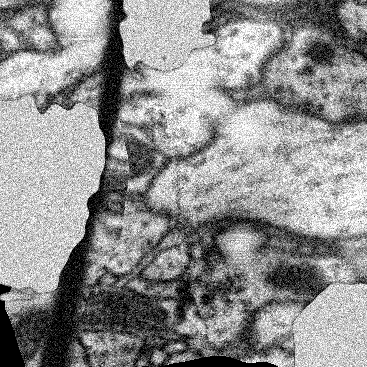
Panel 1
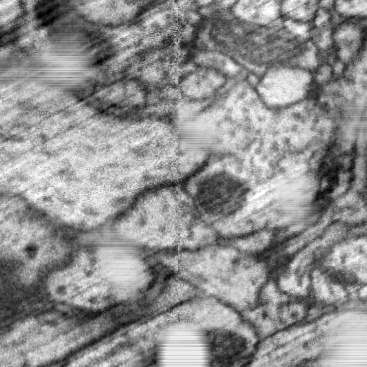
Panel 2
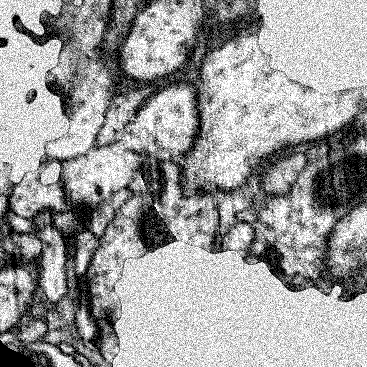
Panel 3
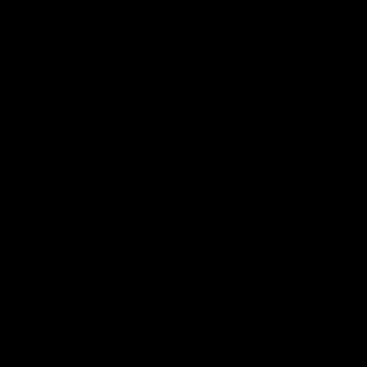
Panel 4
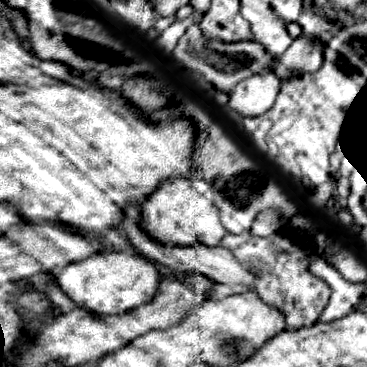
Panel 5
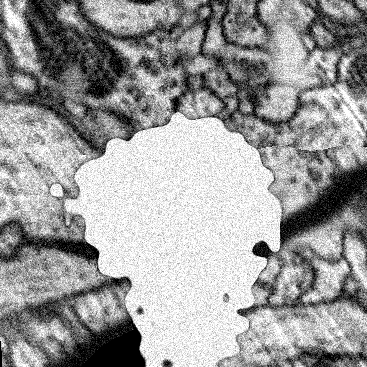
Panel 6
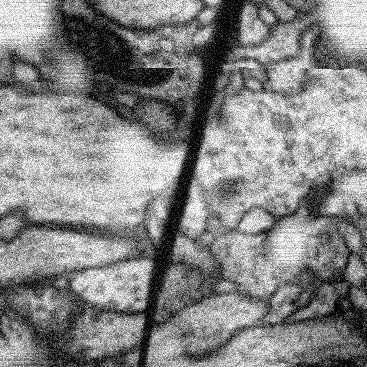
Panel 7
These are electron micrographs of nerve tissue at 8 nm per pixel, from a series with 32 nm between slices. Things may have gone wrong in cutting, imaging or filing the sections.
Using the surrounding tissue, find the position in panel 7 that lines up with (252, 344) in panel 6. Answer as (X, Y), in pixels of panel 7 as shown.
(245, 366)

